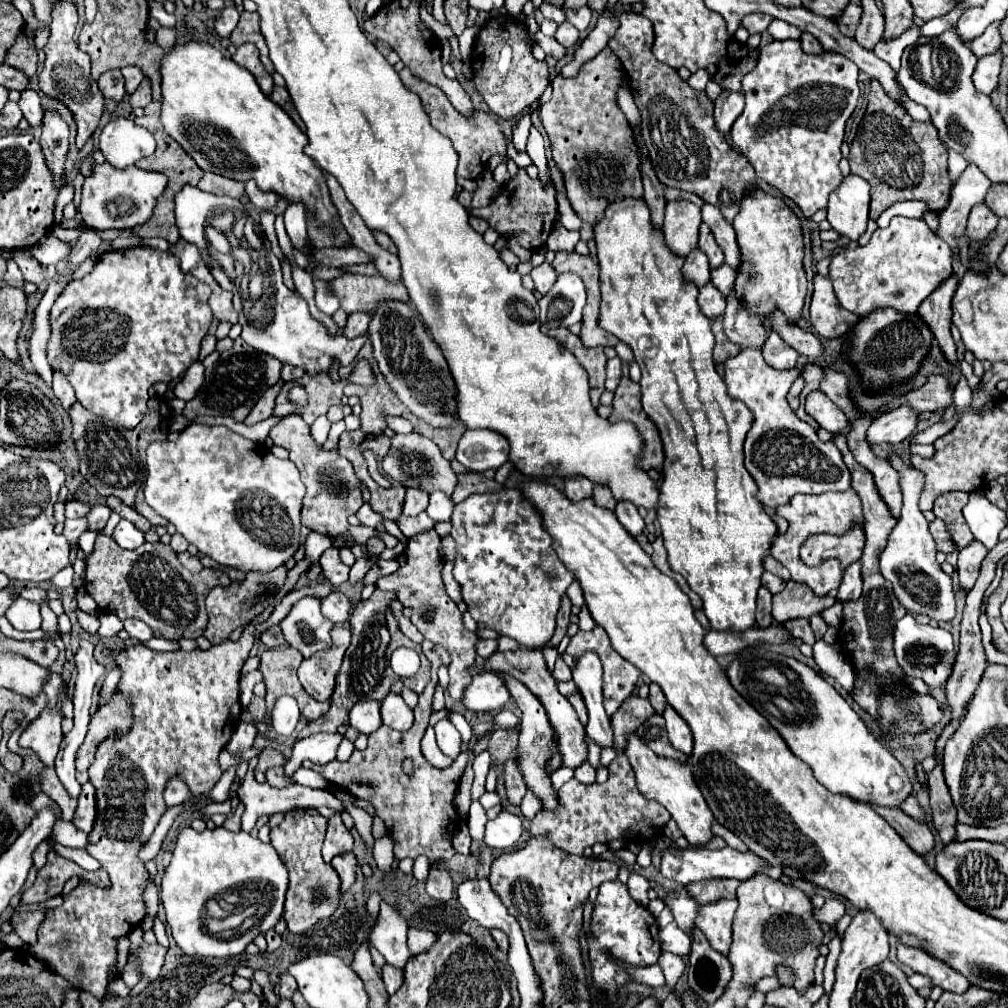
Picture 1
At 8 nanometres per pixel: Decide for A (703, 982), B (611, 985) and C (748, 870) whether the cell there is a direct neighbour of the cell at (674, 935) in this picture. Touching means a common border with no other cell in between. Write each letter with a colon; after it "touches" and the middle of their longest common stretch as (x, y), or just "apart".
A: touches (691, 944)
B: touches (659, 940)
C: apart

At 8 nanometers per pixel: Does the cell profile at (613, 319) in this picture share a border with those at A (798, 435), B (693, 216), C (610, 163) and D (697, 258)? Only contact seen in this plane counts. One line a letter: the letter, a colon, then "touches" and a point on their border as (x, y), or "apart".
A: touches (744, 440)
B: touches (668, 245)
C: touches (612, 201)
D: touches (684, 275)

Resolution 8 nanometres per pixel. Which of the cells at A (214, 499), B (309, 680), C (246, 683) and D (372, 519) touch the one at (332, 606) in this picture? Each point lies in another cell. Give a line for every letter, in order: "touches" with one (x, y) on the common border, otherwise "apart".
A: apart
B: touches (340, 625)
C: apart
D: apart

